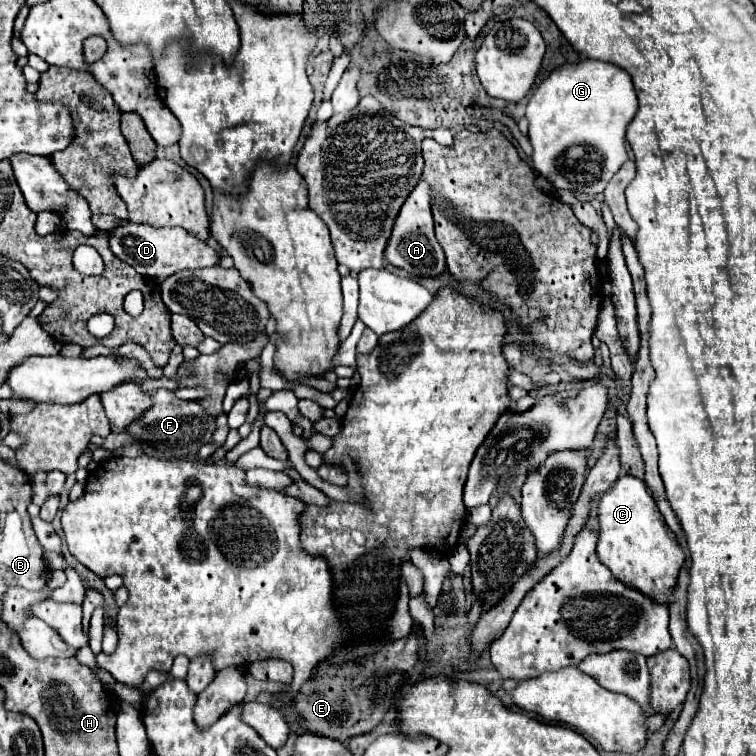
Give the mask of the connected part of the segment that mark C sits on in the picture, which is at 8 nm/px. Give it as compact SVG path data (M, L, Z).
M631 473L621 475L609 491L599 497L597 505L599 541L597 557L625 585L639 589L655 601L669 603L677 573L685 563L685 553L675 535L665 525L643 479Z

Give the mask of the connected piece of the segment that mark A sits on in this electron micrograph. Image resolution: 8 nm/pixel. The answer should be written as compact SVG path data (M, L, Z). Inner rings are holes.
M421 181L411 195L407 197L407 201L403 203L399 217L395 221L393 233L391 233L391 241L387 245L387 253L385 259L395 265L401 271L407 271L411 275L417 277L437 277L445 271L445 253L441 249L441 245L435 239L433 233L433 215L431 215L431 187Z

